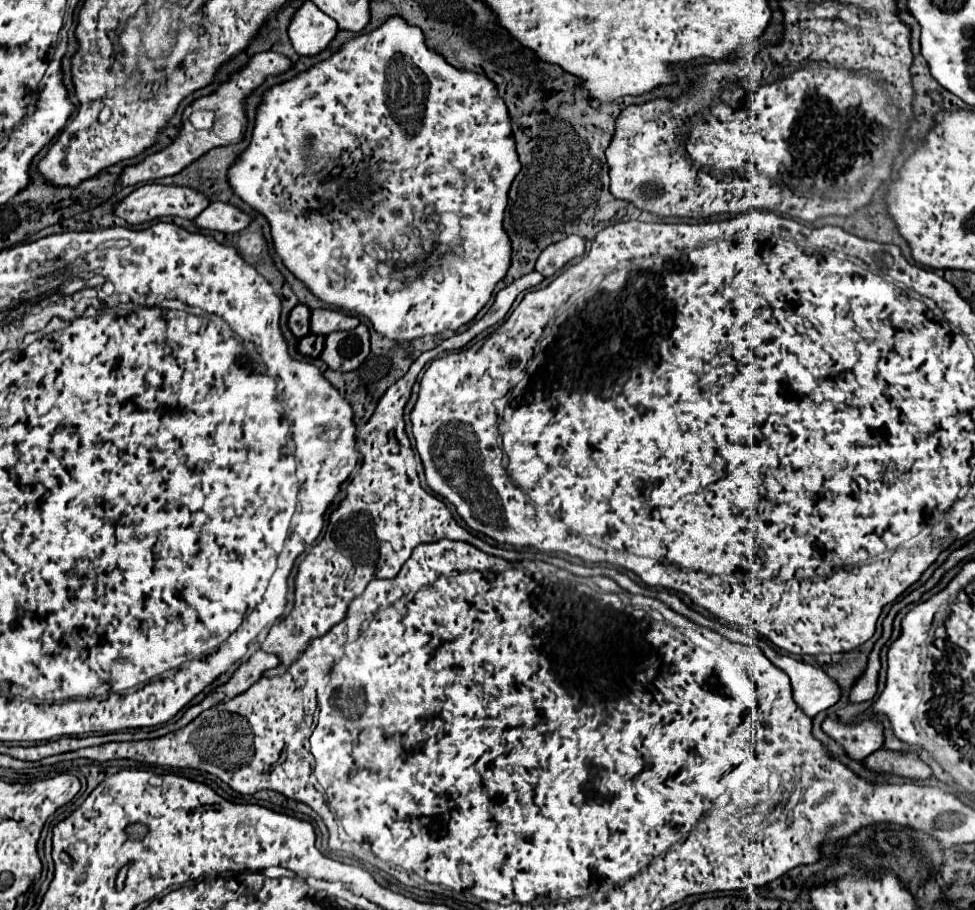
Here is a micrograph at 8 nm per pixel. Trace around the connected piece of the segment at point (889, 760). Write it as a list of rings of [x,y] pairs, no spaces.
[[[878,749],[864,759],[864,767],[876,773],[890,773],[908,779],[928,779],[932,775],[930,767],[916,755],[902,755],[896,751]]]

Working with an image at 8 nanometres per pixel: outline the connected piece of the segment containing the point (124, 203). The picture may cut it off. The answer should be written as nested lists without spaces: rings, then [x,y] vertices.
[[[142,185],[138,189],[134,189],[128,197],[124,197],[122,201],[118,201],[114,205],[114,215],[124,219],[128,225],[138,225],[138,223],[146,223],[158,217],[184,217],[184,219],[194,219],[196,215],[200,215],[200,211],[204,211],[208,207],[208,199],[188,187],[168,187],[168,185]]]

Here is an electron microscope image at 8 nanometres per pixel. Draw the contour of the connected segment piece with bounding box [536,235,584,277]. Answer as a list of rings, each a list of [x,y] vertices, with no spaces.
[[[570,235],[560,243],[552,243],[552,247],[540,253],[536,261],[536,271],[540,271],[544,277],[556,275],[564,265],[568,265],[574,259],[580,259],[582,255],[584,255],[584,239],[580,239],[578,235]]]

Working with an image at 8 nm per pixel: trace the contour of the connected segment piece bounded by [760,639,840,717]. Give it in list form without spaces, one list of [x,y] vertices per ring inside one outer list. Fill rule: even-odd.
[[[760,639],[760,649],[770,659],[772,665],[782,669],[790,677],[794,689],[794,701],[808,717],[814,717],[816,713],[828,709],[840,699],[838,685],[822,669],[796,661],[776,651],[772,645],[768,645],[762,639]]]

